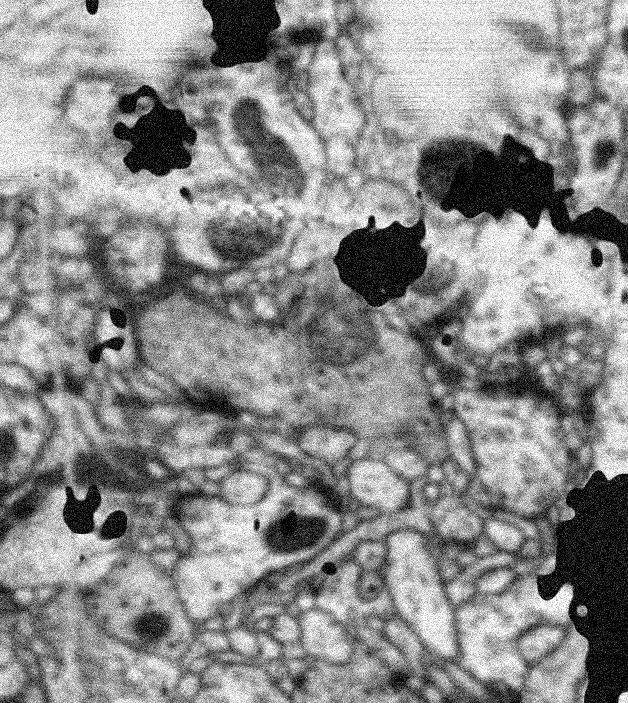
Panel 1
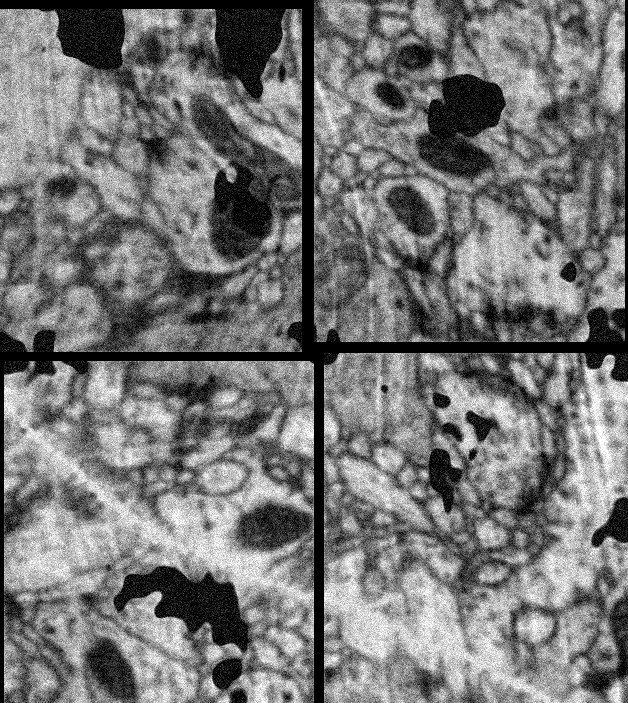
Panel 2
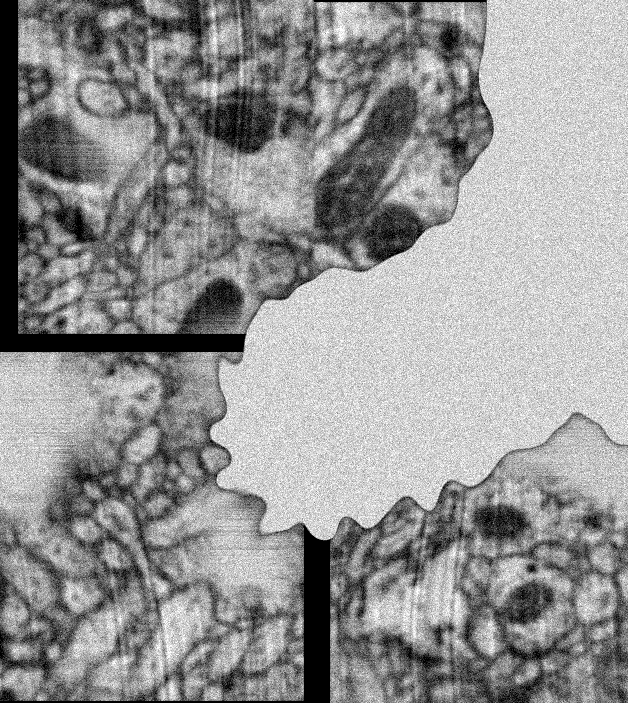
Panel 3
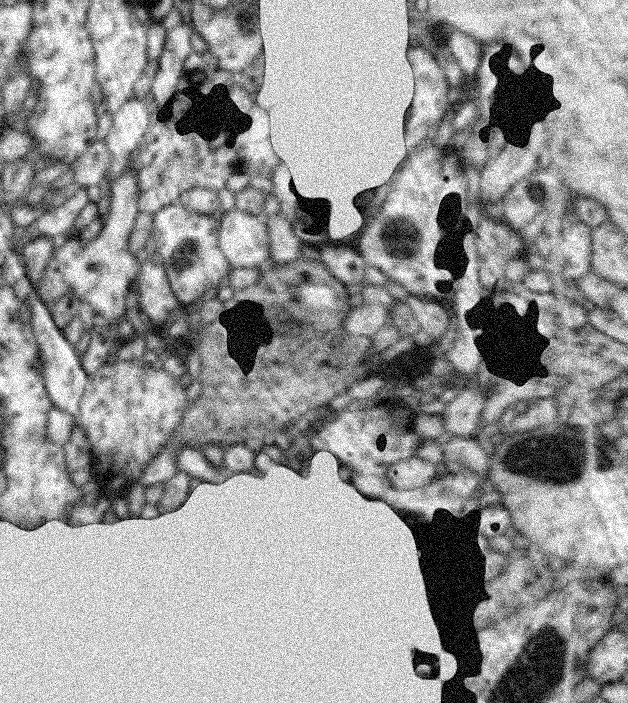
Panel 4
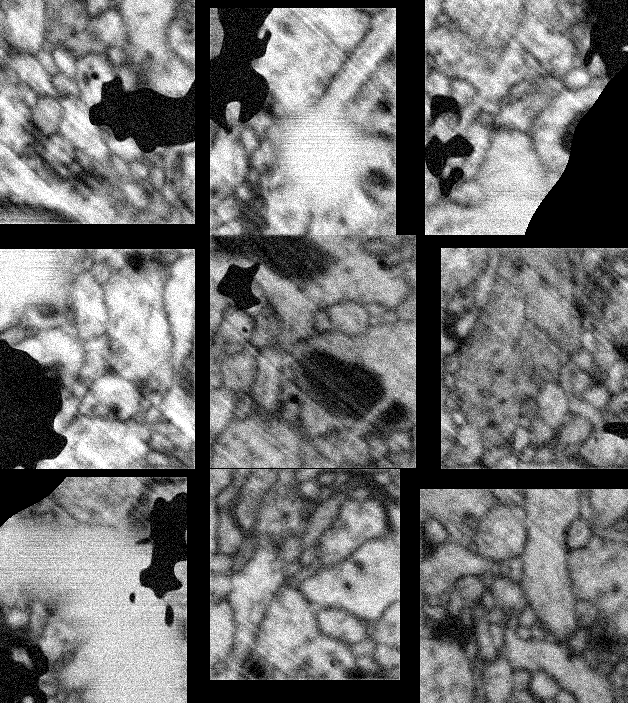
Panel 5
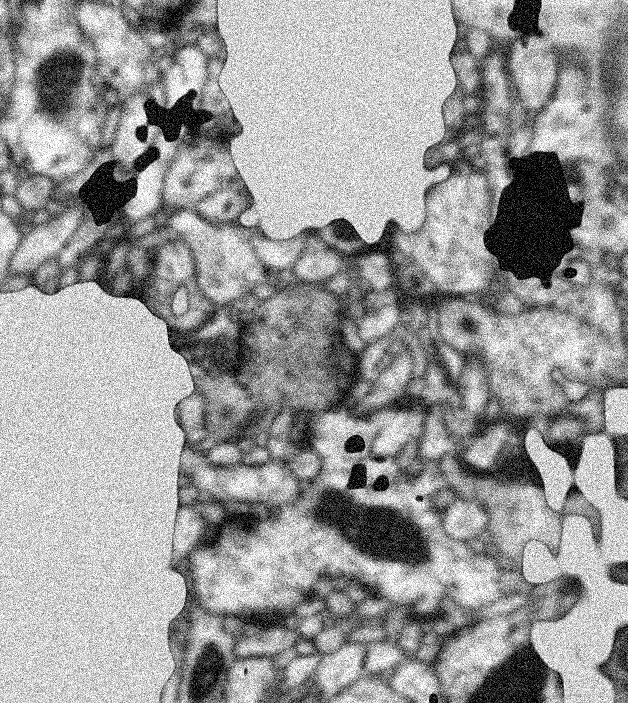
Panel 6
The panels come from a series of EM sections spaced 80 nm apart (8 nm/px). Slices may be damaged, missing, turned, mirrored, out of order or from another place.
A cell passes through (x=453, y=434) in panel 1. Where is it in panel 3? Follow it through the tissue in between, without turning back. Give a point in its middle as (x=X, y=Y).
(x=140, y=446)

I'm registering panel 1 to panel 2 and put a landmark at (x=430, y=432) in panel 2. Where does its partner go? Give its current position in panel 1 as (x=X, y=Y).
(x=448, y=436)

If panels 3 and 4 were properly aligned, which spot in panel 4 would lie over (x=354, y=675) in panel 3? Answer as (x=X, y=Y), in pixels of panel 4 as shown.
(x=44, y=349)

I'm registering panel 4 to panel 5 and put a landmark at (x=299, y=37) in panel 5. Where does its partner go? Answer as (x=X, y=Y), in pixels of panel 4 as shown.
(x=416, y=237)

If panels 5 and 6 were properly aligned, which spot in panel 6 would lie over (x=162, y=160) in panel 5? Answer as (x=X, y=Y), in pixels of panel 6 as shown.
(x=418, y=647)

